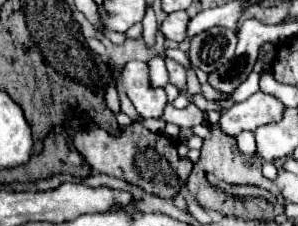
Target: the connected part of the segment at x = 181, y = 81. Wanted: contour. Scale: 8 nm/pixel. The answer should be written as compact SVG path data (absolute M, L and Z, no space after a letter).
M165 59L165 63L167 63L167 71L169 71L169 81L173 85L177 85L181 91L185 91L187 89L187 85L185 85L185 67L179 65L173 59Z

